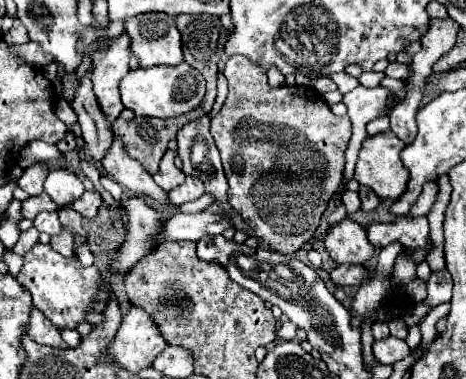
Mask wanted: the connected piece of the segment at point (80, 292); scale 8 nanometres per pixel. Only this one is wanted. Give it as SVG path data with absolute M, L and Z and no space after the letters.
M35 243L31 251L23 255L23 267L17 273L17 281L23 289L33 295L33 305L61 331L61 329L77 329L79 323L85 321L87 313L101 313L107 305L105 293L101 289L103 275L97 265L83 267L77 257L63 257L47 243Z

